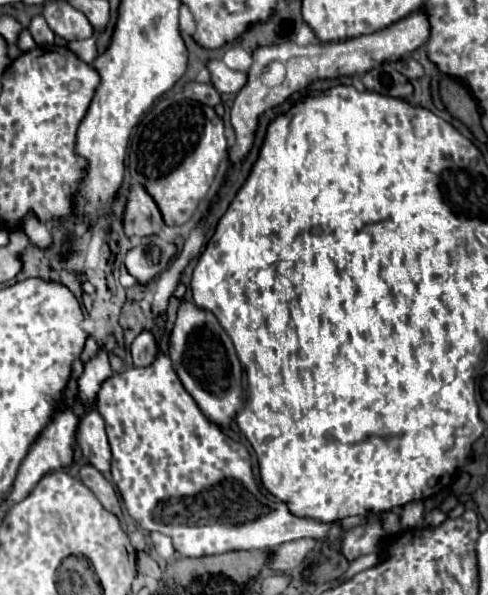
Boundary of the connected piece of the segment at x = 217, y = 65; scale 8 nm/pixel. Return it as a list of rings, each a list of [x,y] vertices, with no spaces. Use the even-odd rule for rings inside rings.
[[[210,60],[206,64],[210,78],[212,78],[212,86],[220,92],[220,94],[236,94],[244,82],[248,80],[244,72],[236,72],[230,70],[222,60]]]

